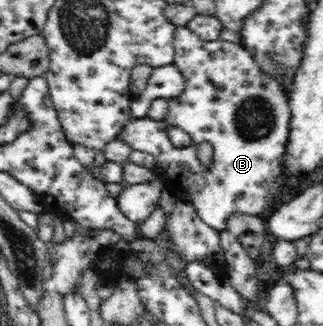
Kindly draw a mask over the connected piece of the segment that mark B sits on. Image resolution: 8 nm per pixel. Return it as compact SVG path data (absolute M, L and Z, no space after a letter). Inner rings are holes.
M186 26L177 27L173 45L173 63L180 69L185 81L182 94L168 99L168 116L163 121L147 116L133 118L124 125L116 139L122 139L132 150L148 153L156 159L155 170L162 174L168 188L184 202L192 202L198 217L212 229L227 230L227 223L236 213L265 215L274 202L283 197L290 181L290 165L286 162L287 144L291 136L287 93L262 72L260 65L242 44L222 39L205 41ZM201 142L213 146L209 168L203 166L196 155L196 147Z

